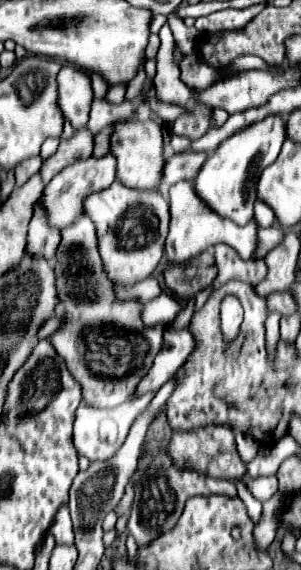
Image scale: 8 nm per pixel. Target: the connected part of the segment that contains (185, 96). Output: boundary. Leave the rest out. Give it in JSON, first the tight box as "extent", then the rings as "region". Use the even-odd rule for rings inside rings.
{"extent":[154,25,192,105],"region":[[[168,25],[160,29],[160,51],[158,51],[158,73],[154,77],[154,87],[160,97],[160,101],[166,103],[178,103],[178,105],[188,105],[192,95],[190,87],[180,79],[180,67],[174,63],[172,51],[174,51],[174,37]]]}

